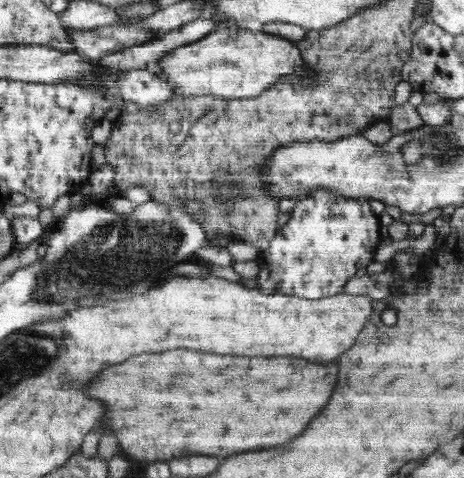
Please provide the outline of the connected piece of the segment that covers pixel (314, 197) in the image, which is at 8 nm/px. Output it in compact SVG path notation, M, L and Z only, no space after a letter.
M322 188L312 190L310 196L298 200L290 218L281 223L272 238L270 246L258 257L258 289L262 293L283 293L286 296L304 297L306 300L318 300L342 293L346 282L360 268L366 268L372 262L376 246L380 244L381 223L368 204L368 199L352 199L340 196Z

